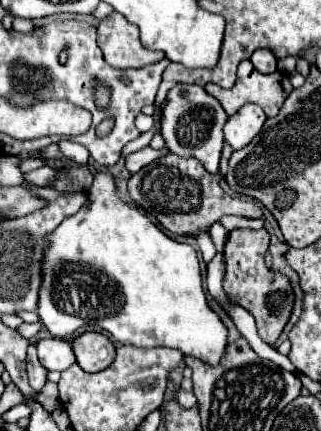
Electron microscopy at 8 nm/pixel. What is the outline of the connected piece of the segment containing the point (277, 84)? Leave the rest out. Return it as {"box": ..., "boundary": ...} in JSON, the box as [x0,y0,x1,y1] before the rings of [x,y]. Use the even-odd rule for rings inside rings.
{"box":[204,61,292,117],"boundary":[[[242,61],[238,67],[238,79],[234,87],[224,89],[220,85],[208,83],[204,89],[220,101],[228,115],[234,115],[246,103],[256,103],[264,109],[268,117],[276,117],[282,103],[290,95],[292,85],[288,75],[280,71],[264,75],[256,71],[256,67],[252,67],[250,61]]]}

